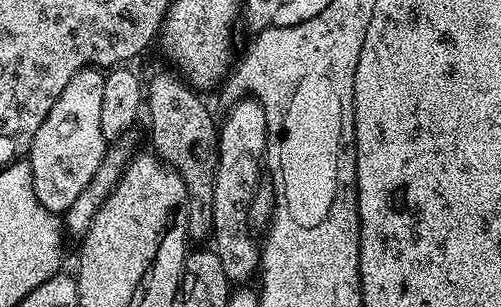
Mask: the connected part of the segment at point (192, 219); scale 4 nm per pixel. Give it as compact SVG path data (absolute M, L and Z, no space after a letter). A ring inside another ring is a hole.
M158 74L148 81L148 96L144 105L150 108L150 141L153 152L159 161L165 163L184 183L186 188L186 236L191 242L202 243L202 241L213 234L212 227L212 191L216 179L216 167L218 165L218 130L219 126L214 125L214 117L210 109L201 101L199 94L191 89L181 78L170 75Z

